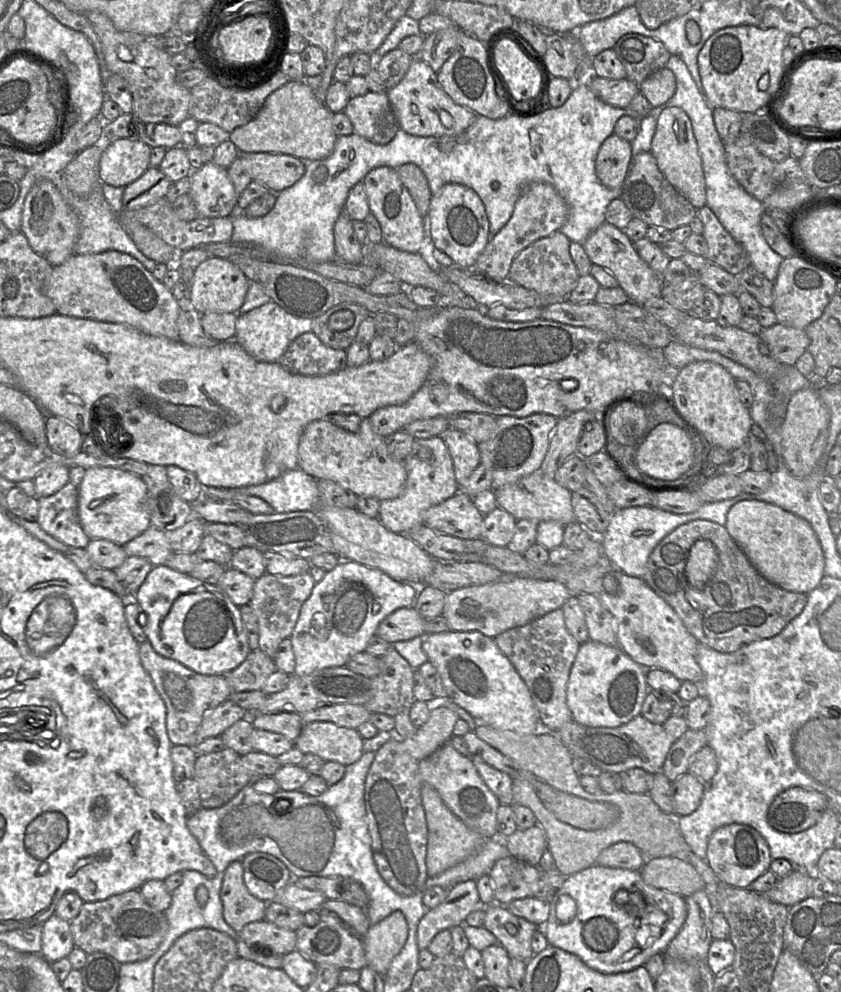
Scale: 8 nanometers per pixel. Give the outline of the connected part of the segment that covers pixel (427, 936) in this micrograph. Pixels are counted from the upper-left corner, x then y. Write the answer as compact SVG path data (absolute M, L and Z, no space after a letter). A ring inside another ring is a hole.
M476 880L460 882L448 889L444 901L437 907L427 910L419 922L417 945L419 950L427 949L436 934L464 925L466 917L480 906L480 896Z

